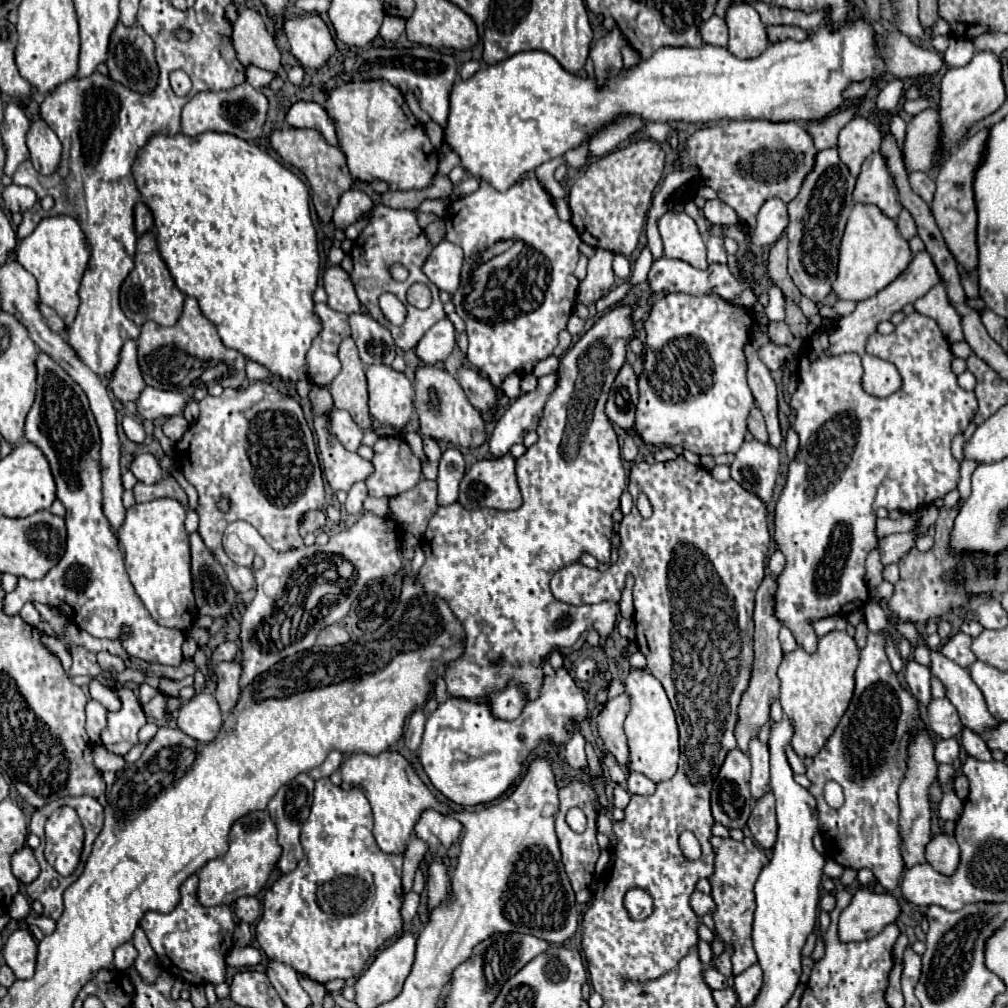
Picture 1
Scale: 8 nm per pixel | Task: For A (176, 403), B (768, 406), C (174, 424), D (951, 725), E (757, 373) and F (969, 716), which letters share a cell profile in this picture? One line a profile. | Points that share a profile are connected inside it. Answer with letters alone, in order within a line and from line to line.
A
B E
C
D
F

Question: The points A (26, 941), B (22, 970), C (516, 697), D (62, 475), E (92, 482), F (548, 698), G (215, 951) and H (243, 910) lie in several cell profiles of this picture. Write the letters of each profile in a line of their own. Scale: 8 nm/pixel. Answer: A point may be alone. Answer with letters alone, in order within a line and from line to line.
A B
C
D E
F
G
H

